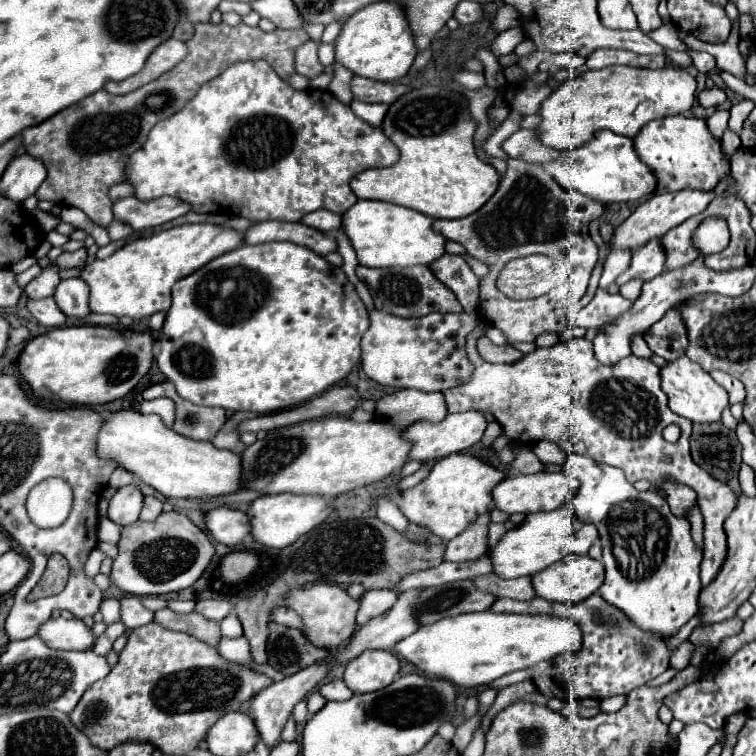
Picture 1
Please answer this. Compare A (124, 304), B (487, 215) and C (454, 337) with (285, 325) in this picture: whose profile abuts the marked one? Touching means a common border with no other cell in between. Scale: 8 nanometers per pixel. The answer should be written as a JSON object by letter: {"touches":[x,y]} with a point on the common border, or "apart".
{"A":{"touches":[193,272]},"B":"apart","C":{"touches":[362,335]}}

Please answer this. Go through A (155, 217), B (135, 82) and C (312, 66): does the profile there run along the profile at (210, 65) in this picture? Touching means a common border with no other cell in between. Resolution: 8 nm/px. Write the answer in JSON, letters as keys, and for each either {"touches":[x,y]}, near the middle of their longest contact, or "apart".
{"A":{"touches":[112,211]},"B":{"touches":[151,80]},"C":{"touches":[294,53]}}

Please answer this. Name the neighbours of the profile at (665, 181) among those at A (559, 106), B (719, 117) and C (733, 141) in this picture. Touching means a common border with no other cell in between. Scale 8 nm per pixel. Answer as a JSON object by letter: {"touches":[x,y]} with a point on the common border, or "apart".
{"A":{"touches":[656,119]},"B":{"touches":[710,129]},"C":{"touches":[722,147]}}

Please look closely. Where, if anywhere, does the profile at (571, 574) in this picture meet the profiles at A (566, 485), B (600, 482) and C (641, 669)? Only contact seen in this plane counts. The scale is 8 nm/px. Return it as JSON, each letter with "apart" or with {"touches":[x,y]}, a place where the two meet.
{"A":"apart","B":{"touches":[604,575]},"C":{"touches":[563,602]}}

